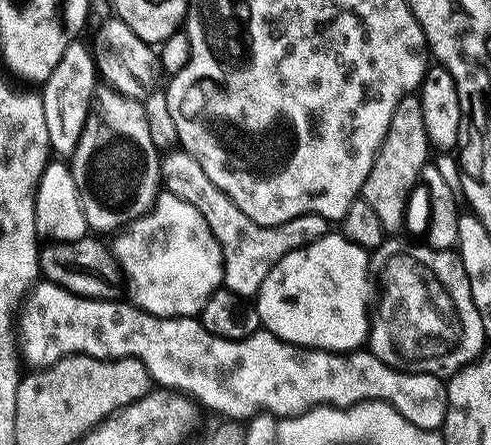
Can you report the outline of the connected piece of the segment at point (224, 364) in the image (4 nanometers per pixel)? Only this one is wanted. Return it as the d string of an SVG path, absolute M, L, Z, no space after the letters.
M46 282L36 283L31 289L29 297L21 310L21 356L24 361L27 360L31 366L39 368L47 368L50 364L55 364L61 358L66 356L92 356L93 358L101 358L102 360L120 360L128 356L134 360L139 360L147 368L147 373L151 375L152 381L158 387L170 388L176 392L183 393L184 396L190 396L195 401L196 405L208 408L211 412L220 412L220 417L230 418L236 422L247 422L252 416L259 413L271 413L278 418L286 418L288 416L300 416L301 413L307 412L310 408L351 408L355 404L363 404L367 400L379 400L383 404L388 404L396 408L401 415L409 418L409 422L413 422L413 426L421 426L422 428L442 429L443 419L447 413L447 386L440 377L433 374L425 374L424 372L403 372L399 368L389 366L385 362L381 362L381 358L377 358L370 350L356 350L354 352L326 352L325 350L317 350L316 348L302 348L296 344L285 342L281 338L277 338L272 332L260 330L255 332L249 338L244 340L226 340L217 334L209 334L209 330L205 330L205 326L198 318L190 316L154 316L145 310L136 308L130 302L122 302L118 304L118 299L108 298L105 300L94 300L88 296L78 296L69 290L65 290L56 284L48 284Z

